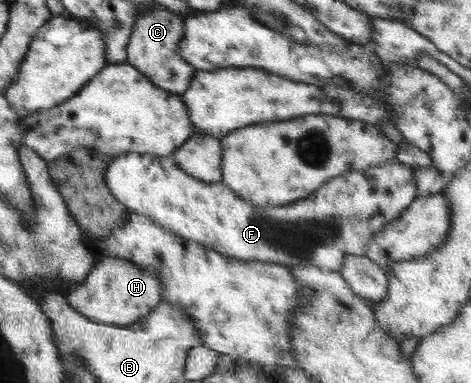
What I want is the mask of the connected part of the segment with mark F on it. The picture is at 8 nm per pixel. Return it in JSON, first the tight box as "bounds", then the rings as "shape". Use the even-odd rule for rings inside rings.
{"bounds":[105,153,418,271],"shape":[[[124,153],[114,157],[105,172],[105,183],[111,194],[130,211],[153,219],[159,226],[183,239],[193,240],[209,251],[219,252],[227,258],[276,262],[287,266],[312,264],[319,268],[339,271],[346,255],[365,254],[369,239],[383,230],[392,220],[418,197],[414,168],[401,161],[354,171],[336,176],[323,183],[306,199],[286,205],[253,206],[241,199],[223,181],[209,183],[184,172],[172,155],[161,157],[151,154]]]}

